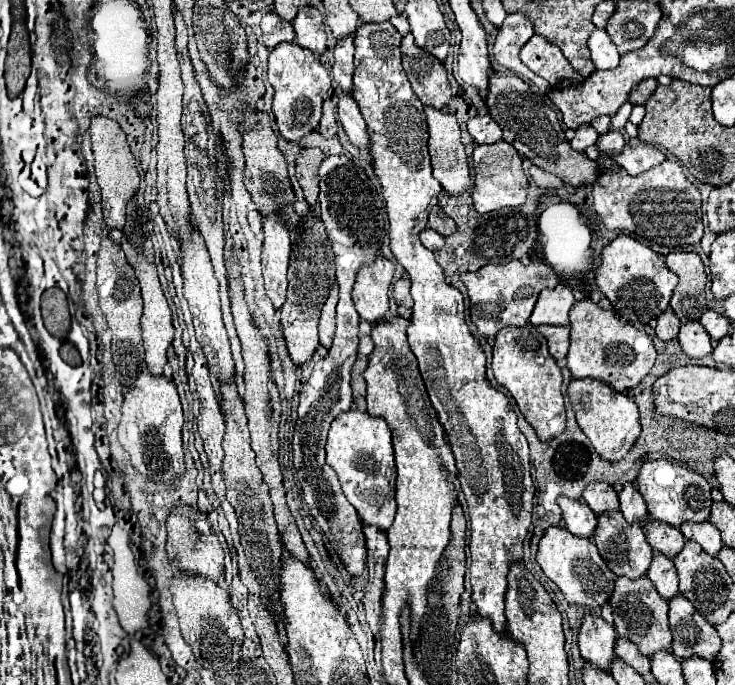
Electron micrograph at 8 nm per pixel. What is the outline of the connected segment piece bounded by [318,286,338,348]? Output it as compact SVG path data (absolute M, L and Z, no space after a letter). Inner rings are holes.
M334 286L330 290L330 296L328 300L324 302L322 306L322 314L320 314L320 344L324 348L332 346L332 334L334 334L334 308L336 308L336 302L338 302L338 286Z

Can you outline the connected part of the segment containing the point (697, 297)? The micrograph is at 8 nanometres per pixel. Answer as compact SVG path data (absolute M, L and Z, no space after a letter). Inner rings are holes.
M676 250L666 254L666 266L678 274L678 286L674 288L670 306L682 322L698 320L706 310L706 272L700 256L696 252Z

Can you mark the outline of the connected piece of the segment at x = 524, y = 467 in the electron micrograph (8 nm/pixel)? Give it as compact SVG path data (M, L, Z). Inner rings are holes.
M370 22L358 26L354 34L354 90L370 136L370 156L374 174L382 186L386 214L390 222L390 250L410 276L414 298L408 326L408 342L418 358L420 374L430 394L432 406L446 430L456 458L458 480L470 514L470 578L476 610L492 620L496 632L506 630L504 594L508 560L522 560L522 540L532 524L532 498L536 486L530 478L528 442L516 426L516 414L508 398L486 380L486 354L470 334L464 320L464 298L460 290L446 284L442 266L434 254L422 246L420 232L428 222L428 208L442 190L432 176L426 148L428 130L424 106L412 92L402 68L402 36L390 22Z

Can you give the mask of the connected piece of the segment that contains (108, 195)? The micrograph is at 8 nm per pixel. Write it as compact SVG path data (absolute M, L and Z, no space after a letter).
M92 116L90 120L90 138L92 138L92 150L96 160L96 178L102 194L102 208L104 208L104 222L108 228L122 230L126 222L126 202L136 194L138 190L138 170L134 156L128 148L126 134L122 132L120 124L106 116Z

